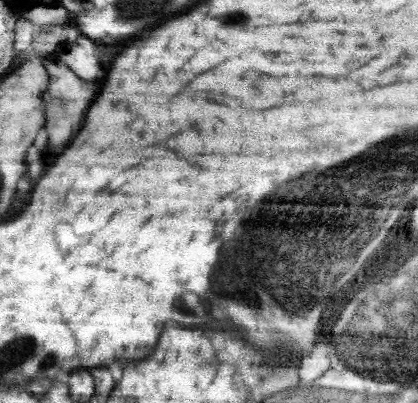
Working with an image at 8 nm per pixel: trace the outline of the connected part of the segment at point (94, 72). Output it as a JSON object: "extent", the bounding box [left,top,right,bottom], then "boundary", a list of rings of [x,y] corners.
{"extent":[56,35,108,81],"boundary":[[[80,35],[75,42],[62,44],[56,56],[86,81],[108,75],[98,55],[98,43],[86,35]]]}

